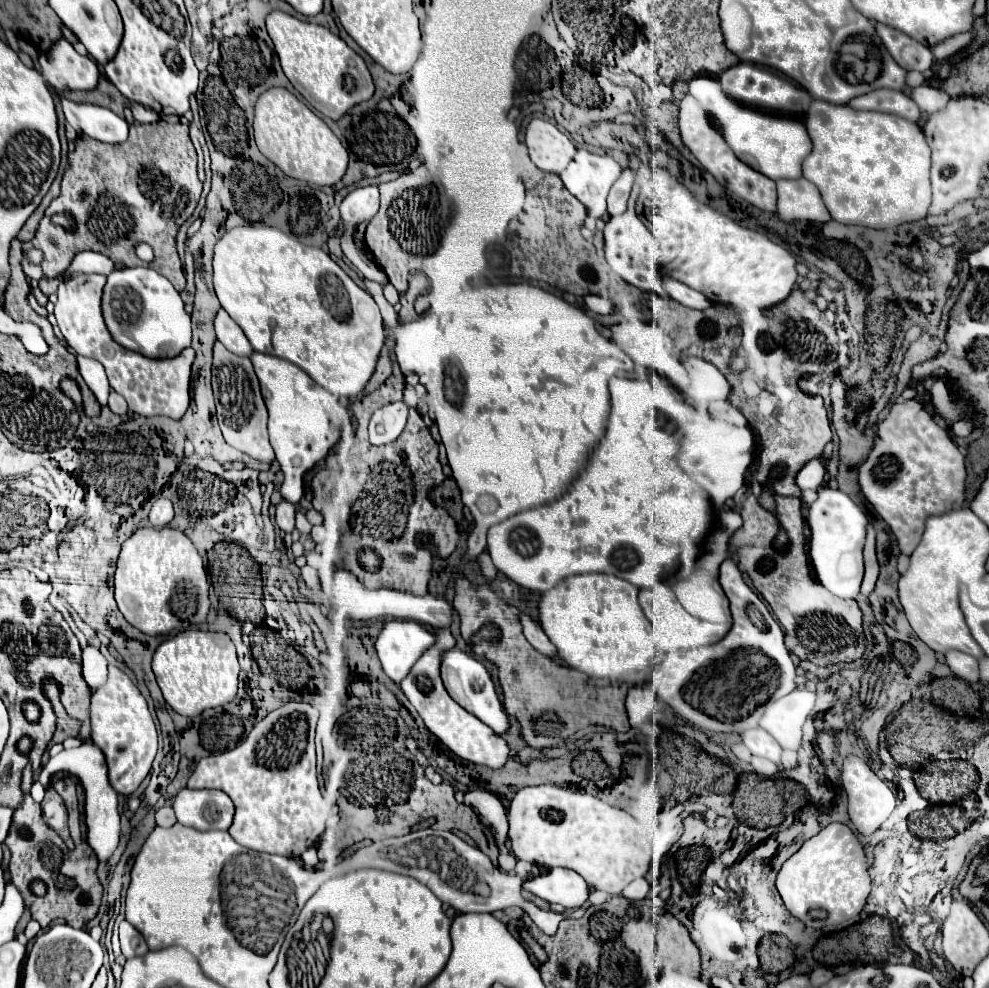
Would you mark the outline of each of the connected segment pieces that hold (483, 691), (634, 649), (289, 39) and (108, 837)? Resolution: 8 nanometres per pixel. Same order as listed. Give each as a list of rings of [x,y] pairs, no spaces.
[[[450,648],[446,652],[442,652],[442,662],[440,662],[440,676],[444,682],[444,688],[448,690],[448,694],[468,712],[472,712],[476,718],[480,718],[484,724],[488,724],[496,734],[504,734],[508,730],[508,718],[506,712],[496,696],[496,688],[494,682],[488,674],[488,670],[470,654],[458,650],[458,648]]]
[[[576,574],[564,578],[558,586],[542,594],[538,604],[540,626],[558,648],[562,662],[578,672],[592,678],[606,678],[612,682],[644,684],[650,676],[650,662],[654,656],[654,644],[648,636],[648,618],[644,616],[638,602],[638,588],[630,582],[616,578],[612,574]]]
[[[270,12],[266,18],[266,30],[290,84],[324,116],[340,120],[352,106],[372,98],[374,84],[364,60],[328,28],[290,18],[290,14],[284,12]]]
[[[84,742],[78,748],[62,750],[60,754],[52,756],[50,762],[42,768],[40,784],[46,788],[51,783],[52,774],[58,772],[68,772],[68,774],[72,774],[72,776],[76,776],[80,780],[85,792],[84,820],[87,826],[86,840],[90,844],[90,848],[96,852],[98,860],[102,860],[102,862],[108,860],[112,856],[112,852],[118,848],[118,840],[120,840],[120,816],[118,816],[120,812],[118,810],[118,793],[109,783],[108,768],[106,768],[104,754],[92,742]]]

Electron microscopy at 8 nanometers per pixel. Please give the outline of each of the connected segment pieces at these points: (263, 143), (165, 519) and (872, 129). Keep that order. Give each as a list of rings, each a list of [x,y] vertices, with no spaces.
[[[270,88],[260,94],[254,116],[254,138],[260,152],[290,178],[318,186],[334,186],[346,172],[348,150],[324,120],[284,88]]]
[[[160,498],[154,502],[152,510],[150,510],[150,524],[156,528],[168,526],[168,522],[174,518],[174,510],[172,510],[172,502],[166,498]]]
[[[812,100],[806,128],[814,150],[804,160],[802,172],[820,190],[832,220],[884,230],[928,216],[930,148],[918,124],[896,114],[862,112]]]

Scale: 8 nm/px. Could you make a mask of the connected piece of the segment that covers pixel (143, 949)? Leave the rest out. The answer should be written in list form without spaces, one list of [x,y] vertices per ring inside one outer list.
[[[126,920],[120,924],[120,946],[122,946],[122,954],[126,958],[144,956],[148,952],[148,946],[146,946],[142,934]]]

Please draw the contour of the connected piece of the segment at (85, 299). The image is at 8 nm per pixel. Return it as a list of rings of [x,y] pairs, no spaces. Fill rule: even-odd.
[[[80,274],[60,282],[56,292],[58,300],[54,304],[54,316],[64,340],[74,350],[74,354],[94,358],[104,366],[110,386],[120,396],[124,396],[130,412],[146,418],[168,416],[180,420],[190,404],[190,366],[194,362],[194,350],[184,348],[184,352],[180,352],[176,358],[152,360],[116,344],[102,318],[100,302],[104,284],[106,276],[100,274]]]

